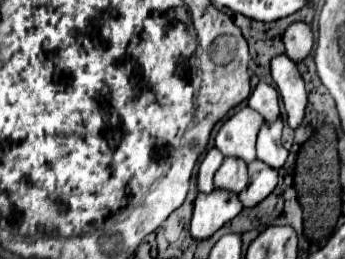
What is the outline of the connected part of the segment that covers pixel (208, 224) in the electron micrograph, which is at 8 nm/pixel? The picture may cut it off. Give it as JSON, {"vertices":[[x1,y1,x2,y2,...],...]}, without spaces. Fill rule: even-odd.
{"vertices":[[213,189,211,193,197,193,191,235,195,239,211,237,221,225,231,221,243,209,239,197,227,189]]}

